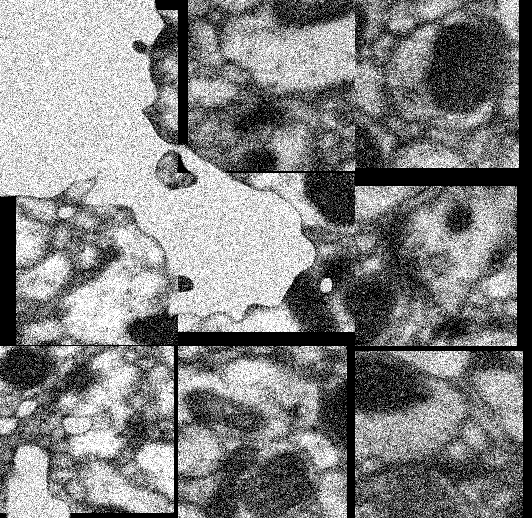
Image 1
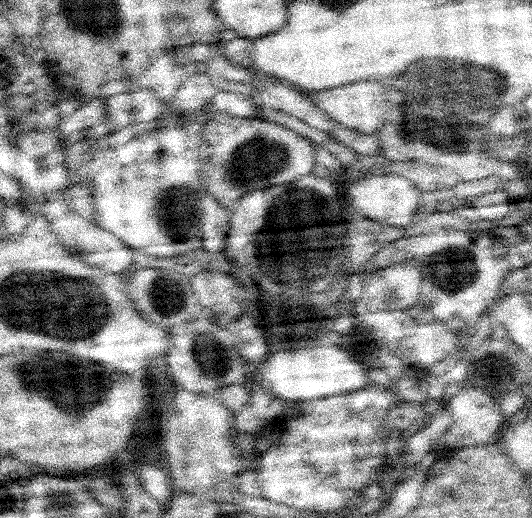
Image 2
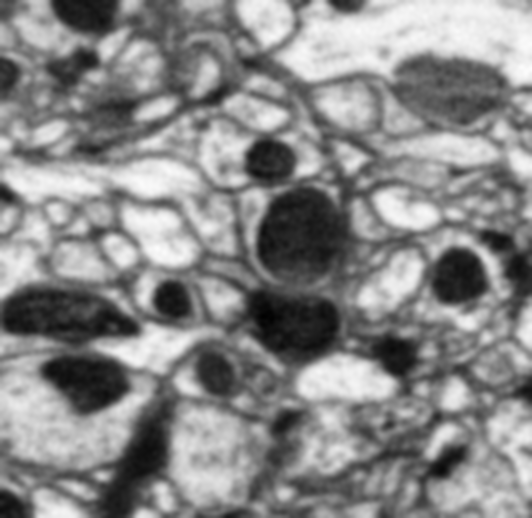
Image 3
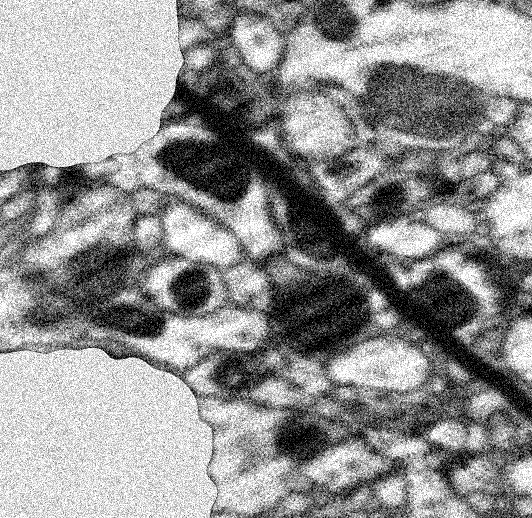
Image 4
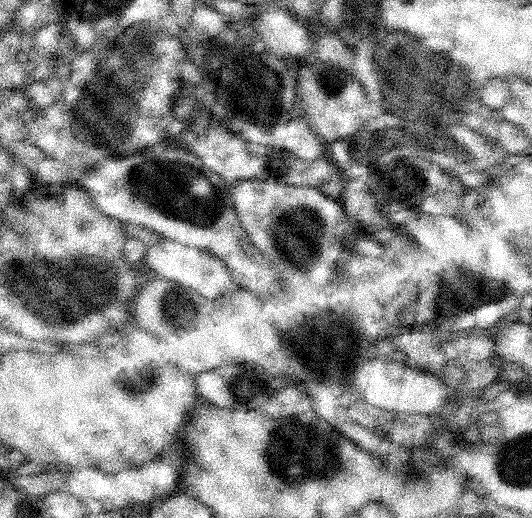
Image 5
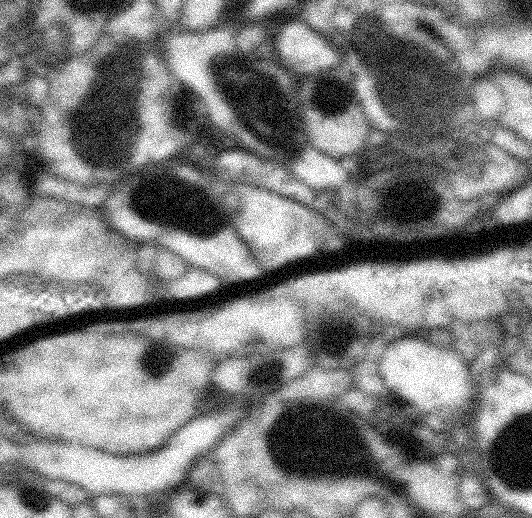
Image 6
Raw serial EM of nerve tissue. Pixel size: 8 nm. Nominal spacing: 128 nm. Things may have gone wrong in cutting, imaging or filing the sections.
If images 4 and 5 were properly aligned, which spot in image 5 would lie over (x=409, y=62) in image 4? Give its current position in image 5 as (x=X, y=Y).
(x=418, y=47)

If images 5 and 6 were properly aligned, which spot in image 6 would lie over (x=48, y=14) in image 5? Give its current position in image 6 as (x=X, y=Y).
(x=44, y=14)

